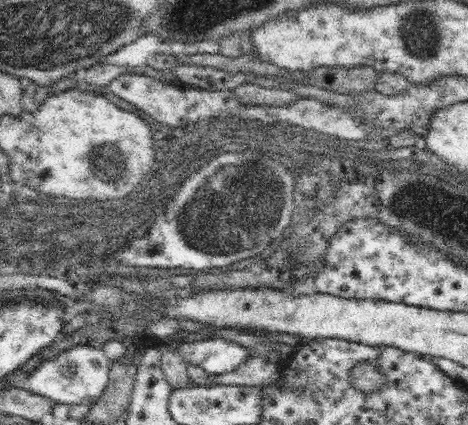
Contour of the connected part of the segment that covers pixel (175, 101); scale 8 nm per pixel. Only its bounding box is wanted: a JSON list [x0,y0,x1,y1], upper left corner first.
[109,73,196,127]

